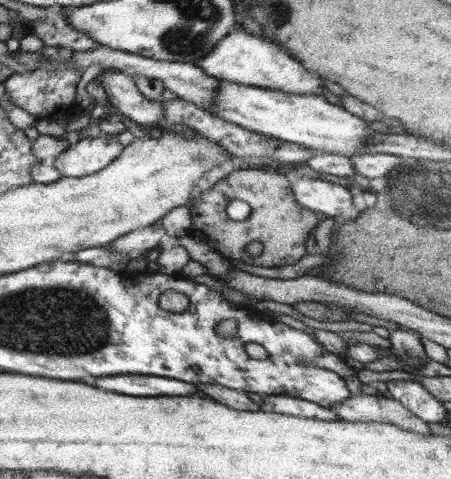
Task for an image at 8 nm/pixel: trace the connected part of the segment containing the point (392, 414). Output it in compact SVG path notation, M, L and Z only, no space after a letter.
M360 393L350 396L348 400L330 409L340 417L340 420L346 422L386 422L402 430L428 434L428 436L432 434L427 422L392 398Z

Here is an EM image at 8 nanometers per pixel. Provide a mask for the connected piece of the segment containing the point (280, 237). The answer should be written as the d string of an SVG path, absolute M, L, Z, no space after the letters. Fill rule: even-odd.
M260 167L230 170L226 177L212 187L205 186L202 194L189 202L191 231L202 232L206 243L229 260L242 260L252 266L268 268L296 264L306 254L308 236L314 232L318 222L329 216L298 204L291 185L292 179L287 174L264 171ZM232 200L243 200L250 205L252 214L248 220L230 220L230 216L226 214L226 206ZM255 240L262 242L264 248L258 256L247 252L247 244Z

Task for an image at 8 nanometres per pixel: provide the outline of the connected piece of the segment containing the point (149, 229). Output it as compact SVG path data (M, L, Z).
M158 223L129 232L112 240L110 244L106 244L106 247L110 247L119 254L127 254L130 258L144 258L142 254L147 254L153 248L159 247L158 242L162 240L164 234L166 230Z

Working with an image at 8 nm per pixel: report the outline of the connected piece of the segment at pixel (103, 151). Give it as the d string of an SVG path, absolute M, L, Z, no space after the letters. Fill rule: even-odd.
M103 134L98 138L73 140L51 164L60 171L62 177L82 178L104 170L123 150L124 145L116 138Z

